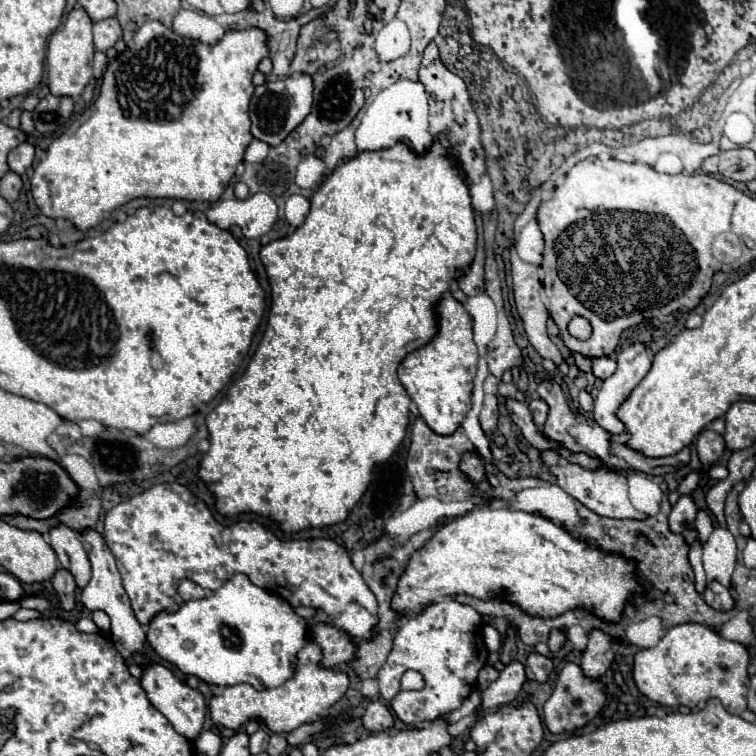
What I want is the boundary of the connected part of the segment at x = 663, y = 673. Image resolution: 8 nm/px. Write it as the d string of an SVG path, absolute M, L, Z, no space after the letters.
M677 624L667 630L655 648L645 648L635 654L633 680L641 694L663 706L689 706L693 712L705 708L707 698L719 698L725 710L741 714L747 708L749 690L749 650L725 638L719 638L703 624Z

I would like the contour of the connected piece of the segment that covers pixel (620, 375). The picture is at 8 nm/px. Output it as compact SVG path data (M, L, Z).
M631 344L617 356L617 370L613 376L603 380L603 386L595 398L595 422L611 434L623 434L625 424L615 416L617 408L627 400L631 390L649 372L653 354L643 344Z

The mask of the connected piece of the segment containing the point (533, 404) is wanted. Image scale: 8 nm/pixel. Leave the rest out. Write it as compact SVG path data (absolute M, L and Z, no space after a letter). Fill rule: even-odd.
M535 398L529 402L529 410L533 414L533 420L537 426L543 426L545 420L547 420L547 414L549 414L549 406L541 400L541 398Z

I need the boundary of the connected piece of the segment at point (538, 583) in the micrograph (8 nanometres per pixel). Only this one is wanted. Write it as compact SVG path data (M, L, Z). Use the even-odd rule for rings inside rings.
M481 502L469 514L447 522L425 548L413 554L399 580L393 608L409 614L439 596L463 592L475 598L493 598L493 594L505 594L509 602L517 602L541 618L585 606L585 610L617 622L629 590L633 590L629 566L617 554L605 554L585 540L573 540L565 528L539 514L513 508L491 510L487 502Z

